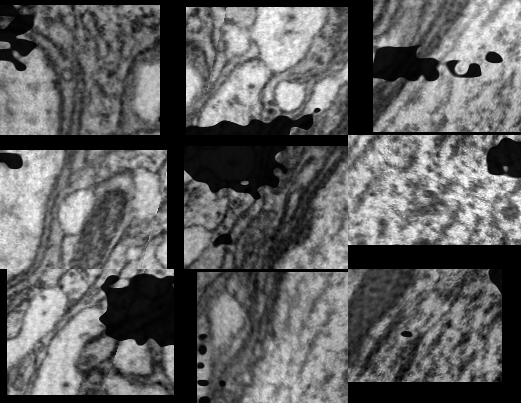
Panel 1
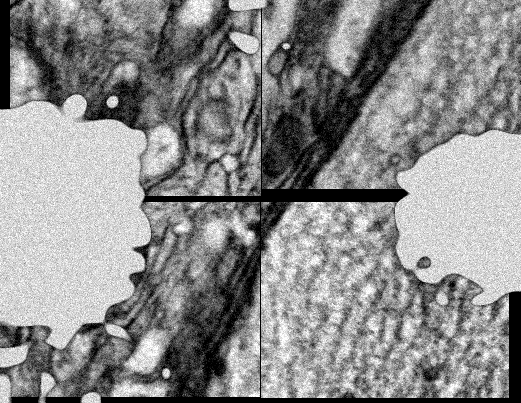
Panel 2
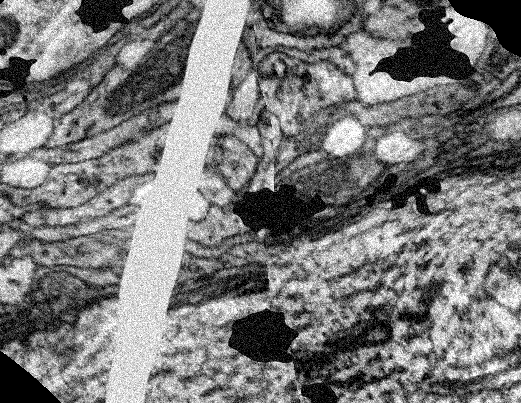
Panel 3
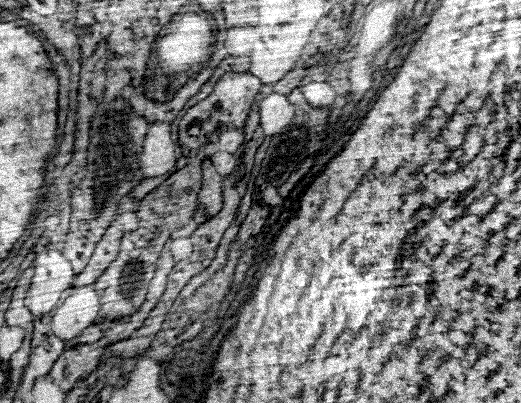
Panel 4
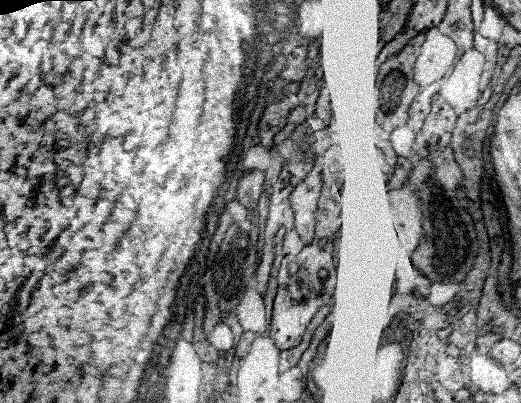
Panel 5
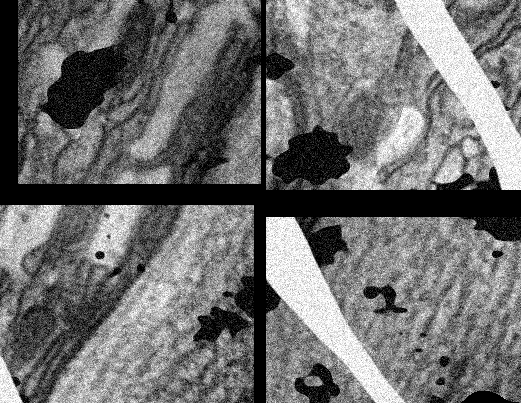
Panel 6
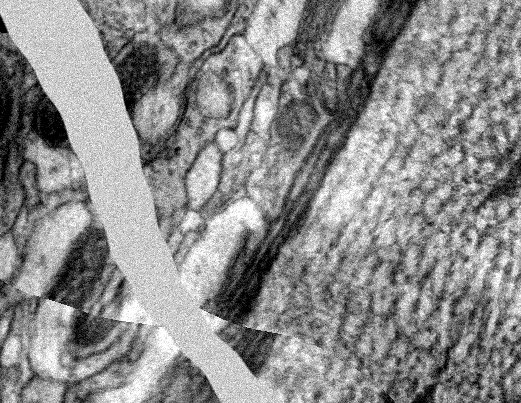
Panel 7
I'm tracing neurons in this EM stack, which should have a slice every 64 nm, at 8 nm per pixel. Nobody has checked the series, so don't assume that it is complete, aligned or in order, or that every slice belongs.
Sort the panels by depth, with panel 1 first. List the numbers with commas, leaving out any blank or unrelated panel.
1, 3, 4, 5, 2, 6, 7

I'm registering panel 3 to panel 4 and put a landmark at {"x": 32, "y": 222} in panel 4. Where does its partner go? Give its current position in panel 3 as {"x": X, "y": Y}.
{"x": 61, "y": 72}

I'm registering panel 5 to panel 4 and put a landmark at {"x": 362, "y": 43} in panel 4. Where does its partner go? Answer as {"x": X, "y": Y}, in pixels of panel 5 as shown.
{"x": 188, "y": 398}

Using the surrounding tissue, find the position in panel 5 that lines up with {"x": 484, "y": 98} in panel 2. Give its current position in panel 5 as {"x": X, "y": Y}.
{"x": 51, "y": 338}

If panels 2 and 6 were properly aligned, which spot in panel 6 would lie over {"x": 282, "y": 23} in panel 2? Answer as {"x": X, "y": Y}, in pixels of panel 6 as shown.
{"x": 43, "y": 223}

